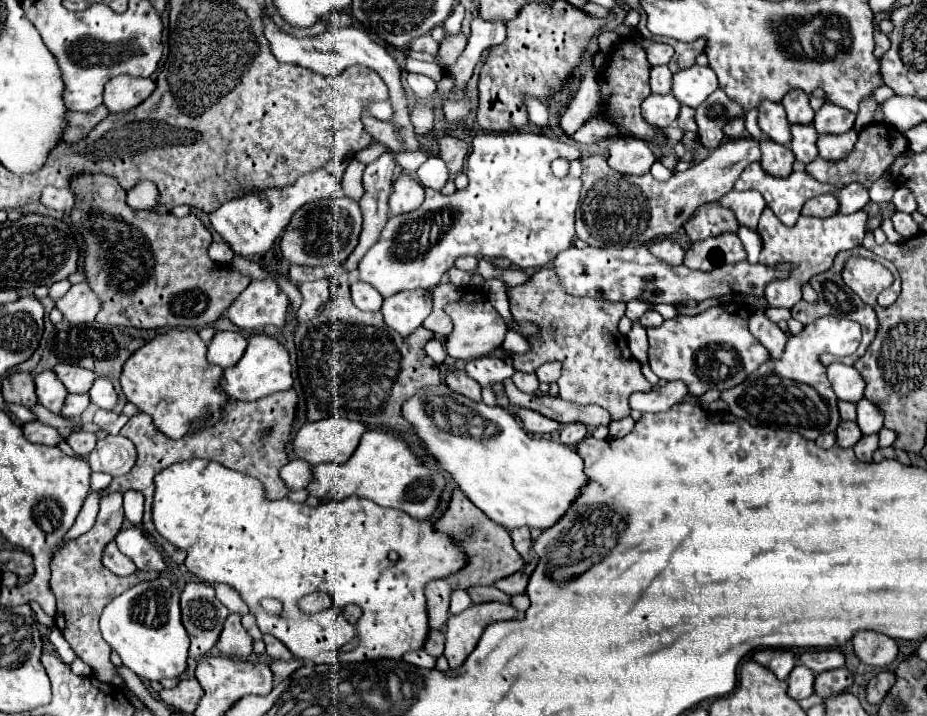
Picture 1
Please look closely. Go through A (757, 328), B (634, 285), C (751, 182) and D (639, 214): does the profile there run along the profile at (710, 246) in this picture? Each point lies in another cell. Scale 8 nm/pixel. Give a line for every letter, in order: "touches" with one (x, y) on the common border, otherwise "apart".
A: apart
B: touches (716, 266)
C: apart
D: apart

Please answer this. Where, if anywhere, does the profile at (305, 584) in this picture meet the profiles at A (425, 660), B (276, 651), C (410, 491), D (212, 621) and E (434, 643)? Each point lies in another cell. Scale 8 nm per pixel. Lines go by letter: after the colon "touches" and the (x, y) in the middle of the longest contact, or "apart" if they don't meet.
A: touches (413, 651)
B: touches (281, 642)
C: touches (378, 505)
D: touches (204, 581)
E: touches (426, 638)

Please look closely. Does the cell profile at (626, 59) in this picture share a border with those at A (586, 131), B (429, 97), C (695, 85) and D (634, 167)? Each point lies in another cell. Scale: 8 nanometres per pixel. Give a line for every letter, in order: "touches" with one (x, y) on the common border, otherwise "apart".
A: touches (611, 124)
B: apart
C: apart
D: touches (637, 138)

